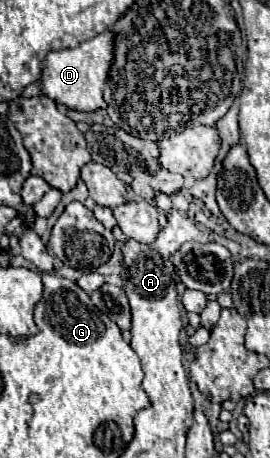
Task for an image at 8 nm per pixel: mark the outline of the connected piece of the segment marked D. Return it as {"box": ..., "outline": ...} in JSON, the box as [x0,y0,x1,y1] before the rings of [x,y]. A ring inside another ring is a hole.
{"box":[41,32,113,112],"outline":[[[101,32],[95,38],[79,44],[77,48],[65,48],[59,52],[49,52],[43,60],[41,70],[41,94],[79,112],[95,112],[105,108],[103,88],[107,72],[113,60],[113,32]]]}

